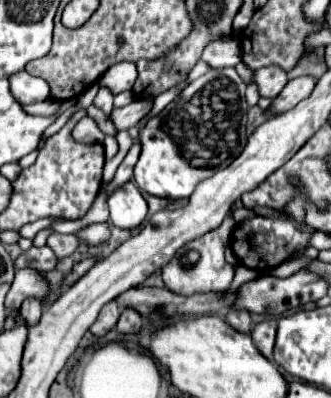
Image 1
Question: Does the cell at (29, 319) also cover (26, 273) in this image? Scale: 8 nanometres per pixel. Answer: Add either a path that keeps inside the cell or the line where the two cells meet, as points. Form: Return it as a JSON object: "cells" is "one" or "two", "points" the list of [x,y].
{"cells":"two","points":[[18,309],[21,308],[23,302],[27,298],[39,299],[43,304]]}

